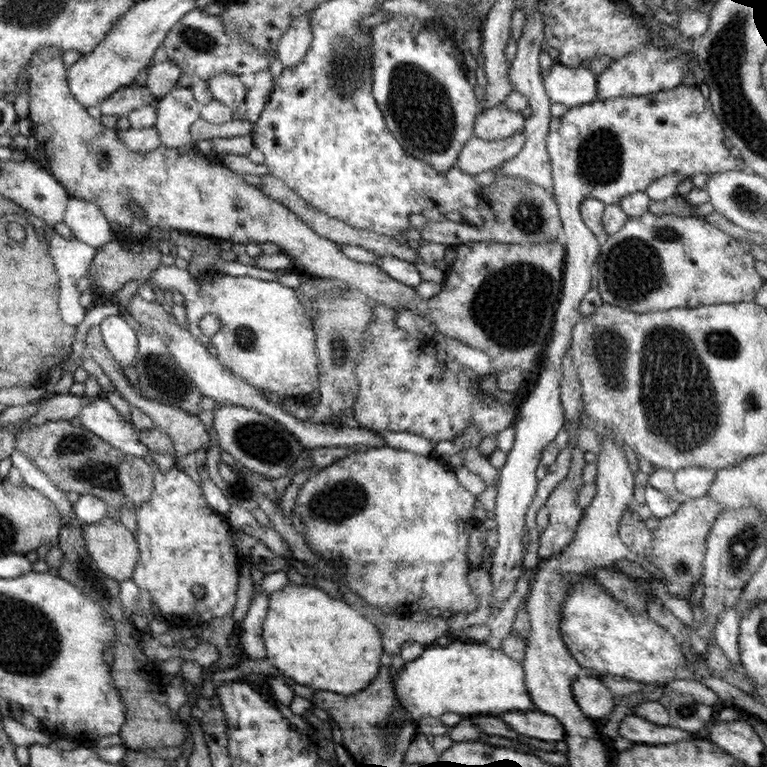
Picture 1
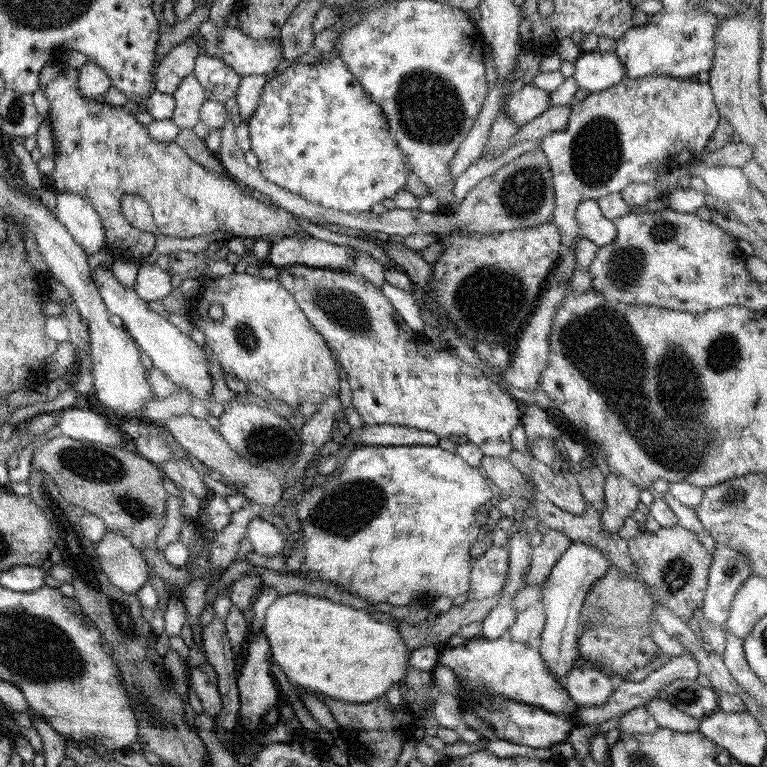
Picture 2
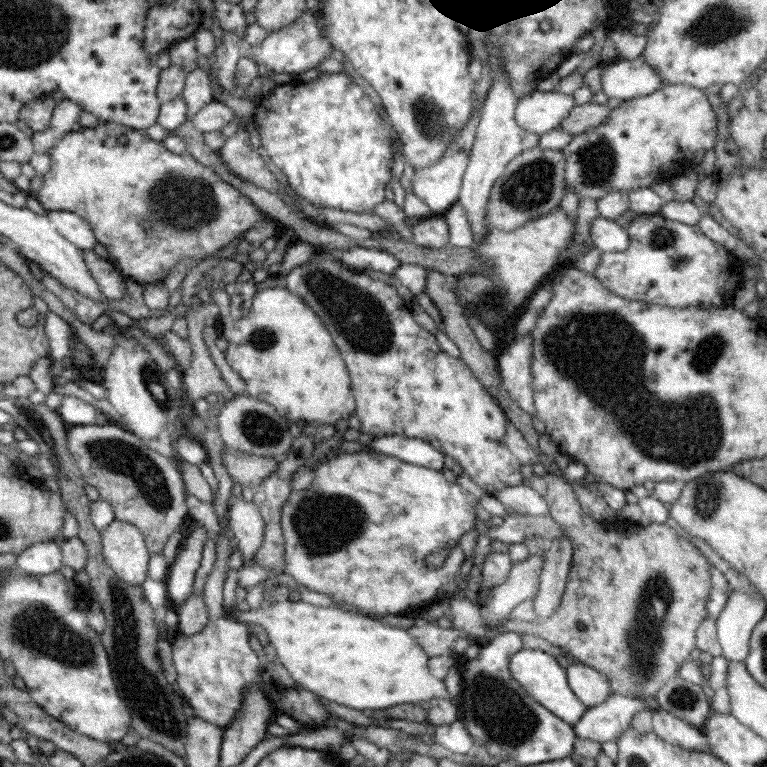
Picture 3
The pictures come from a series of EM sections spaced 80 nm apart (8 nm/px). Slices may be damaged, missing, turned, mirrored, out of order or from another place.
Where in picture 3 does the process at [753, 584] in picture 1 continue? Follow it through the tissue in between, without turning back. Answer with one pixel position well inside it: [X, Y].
[743, 611]

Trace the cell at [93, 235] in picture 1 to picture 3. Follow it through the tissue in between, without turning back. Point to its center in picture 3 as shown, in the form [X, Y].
[73, 227]

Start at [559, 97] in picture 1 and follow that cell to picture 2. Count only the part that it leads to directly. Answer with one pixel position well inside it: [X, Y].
[593, 72]

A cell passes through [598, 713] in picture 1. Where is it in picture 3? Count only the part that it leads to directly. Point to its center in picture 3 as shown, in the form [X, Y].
[590, 688]

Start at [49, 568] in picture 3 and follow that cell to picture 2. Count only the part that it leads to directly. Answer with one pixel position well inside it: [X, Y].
[20, 579]

